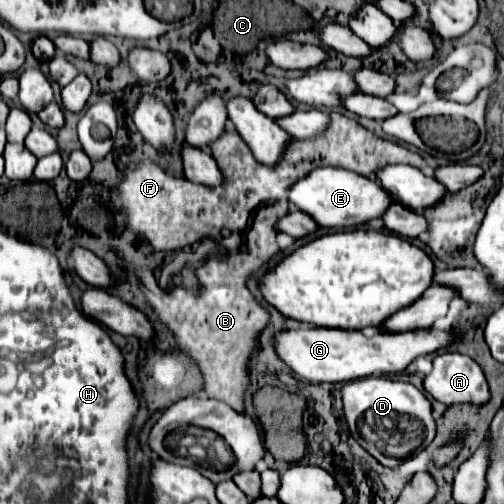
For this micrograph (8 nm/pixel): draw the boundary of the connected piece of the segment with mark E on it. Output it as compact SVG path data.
M316 168L308 176L300 178L290 194L290 202L298 206L300 210L308 212L320 226L326 228L352 228L366 224L368 220L382 218L388 206L392 204L392 198L376 180L370 180L362 174L344 170L344 168Z

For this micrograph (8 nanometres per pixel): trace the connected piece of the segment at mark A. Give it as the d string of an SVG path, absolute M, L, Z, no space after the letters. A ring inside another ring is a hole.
M440 354L434 360L434 370L424 378L424 388L428 394L434 396L434 400L446 404L446 406L454 406L454 404L474 404L474 406L482 406L490 400L490 388L486 382L486 376L482 372L482 368L464 354Z

